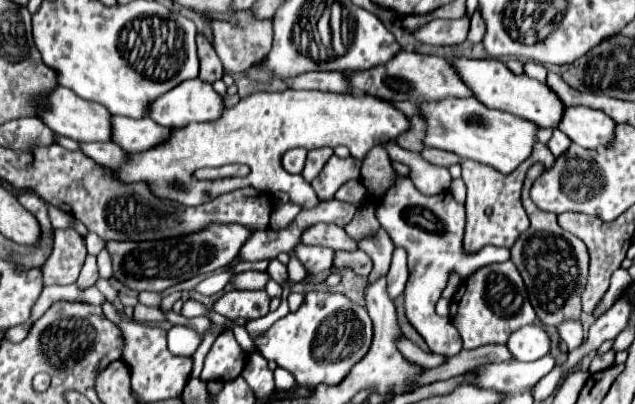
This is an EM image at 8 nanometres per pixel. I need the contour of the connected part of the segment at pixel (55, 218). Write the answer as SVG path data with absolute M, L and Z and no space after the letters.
M45 202L45 204L54 229L66 229L73 227L74 217L70 213L64 212L47 202Z

